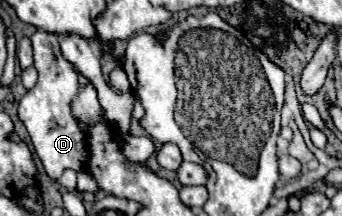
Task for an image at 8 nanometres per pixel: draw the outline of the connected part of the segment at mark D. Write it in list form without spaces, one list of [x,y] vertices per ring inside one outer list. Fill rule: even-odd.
[[[36,31],[32,35],[32,47],[34,47],[34,67],[38,69],[38,83],[34,89],[30,89],[20,105],[18,105],[18,117],[26,125],[32,145],[44,165],[44,171],[50,179],[58,181],[64,169],[80,171],[86,163],[88,151],[84,147],[84,133],[80,131],[76,119],[72,119],[70,103],[78,93],[78,73],[74,67],[62,57],[58,35]]]

